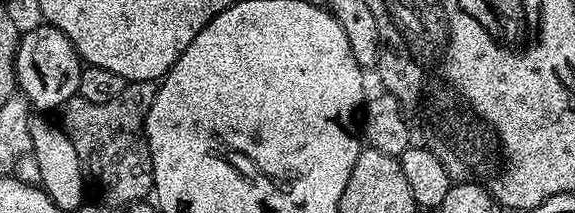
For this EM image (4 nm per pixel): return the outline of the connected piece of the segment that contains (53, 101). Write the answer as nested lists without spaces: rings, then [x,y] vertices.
[[[39,25],[19,36],[16,44],[16,85],[19,94],[32,102],[33,108],[48,113],[51,107],[63,108],[78,92],[82,60],[75,45],[57,27]]]

